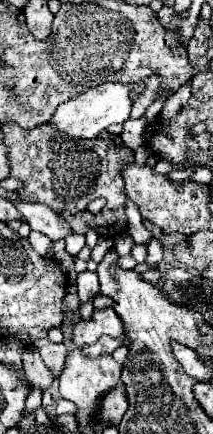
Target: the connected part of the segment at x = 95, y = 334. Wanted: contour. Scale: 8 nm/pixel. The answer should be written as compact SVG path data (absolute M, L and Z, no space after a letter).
M112 307L108 309L94 309L90 319L82 319L78 317L74 321L74 331L72 331L72 341L76 347L88 347L92 343L96 343L102 335L110 335L110 337L122 337L124 343L128 345L130 339L124 335L122 329L122 321L120 317L114 313Z

